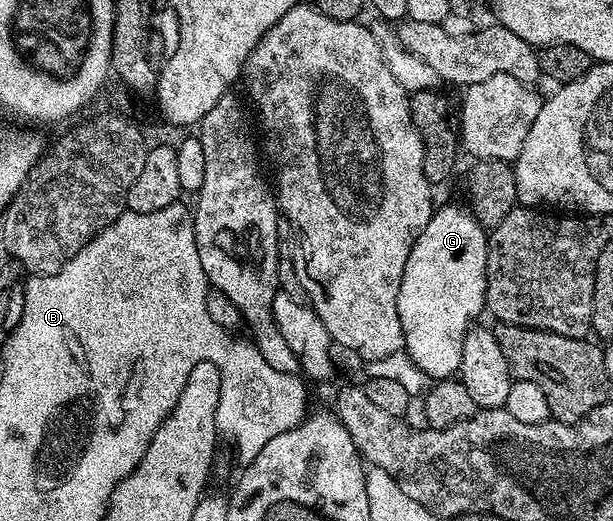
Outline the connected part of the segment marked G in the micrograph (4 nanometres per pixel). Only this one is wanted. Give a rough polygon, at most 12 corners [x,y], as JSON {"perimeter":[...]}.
{"perimeter":[[433,210],[398,289],[404,351],[453,378],[485,310],[489,232]]}

